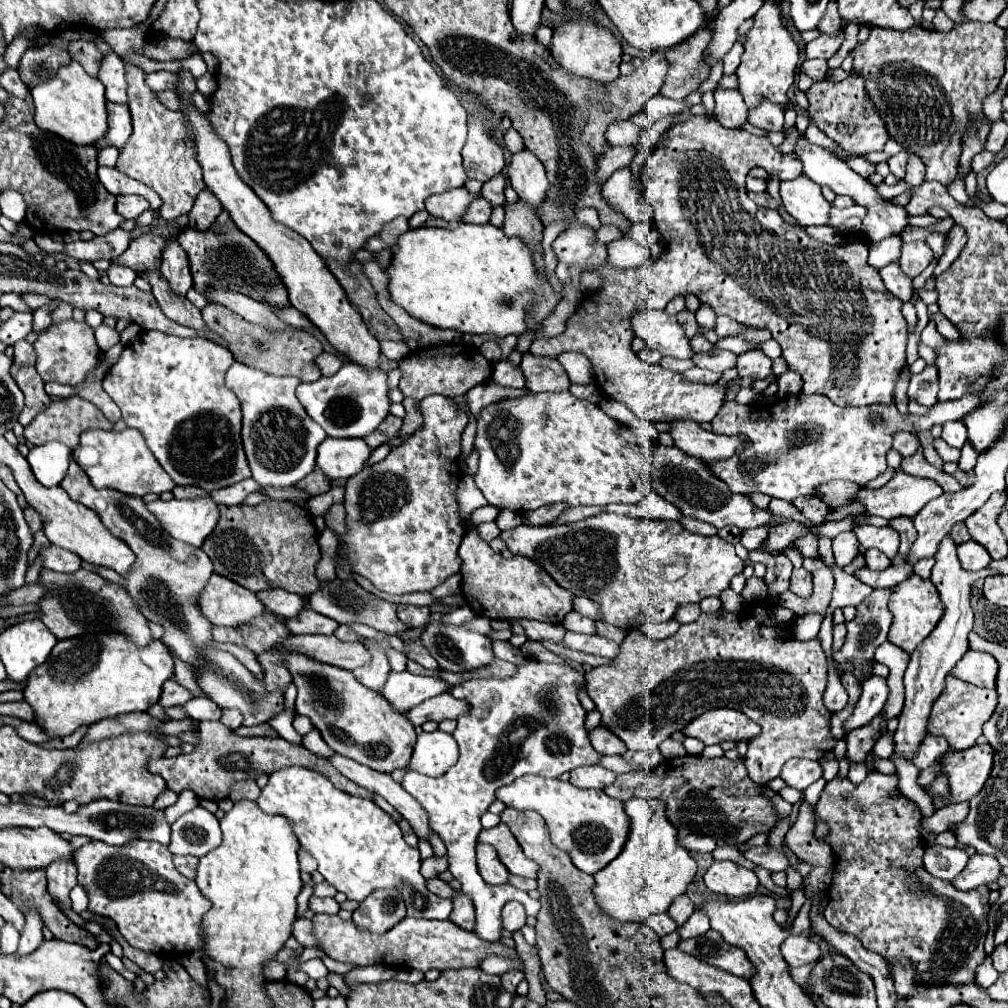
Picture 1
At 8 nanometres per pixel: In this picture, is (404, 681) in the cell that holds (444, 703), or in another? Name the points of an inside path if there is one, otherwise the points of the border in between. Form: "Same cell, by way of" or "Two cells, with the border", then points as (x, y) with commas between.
Two cells, with the border (403, 714), (429, 698), (434, 698), (439, 694), (450, 691)

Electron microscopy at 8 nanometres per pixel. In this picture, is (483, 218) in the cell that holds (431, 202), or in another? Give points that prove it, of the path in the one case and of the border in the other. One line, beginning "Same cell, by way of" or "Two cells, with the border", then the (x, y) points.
Two cells, with the border (464, 221), (464, 217), (468, 212), (469, 206), (477, 198), (481, 197)

